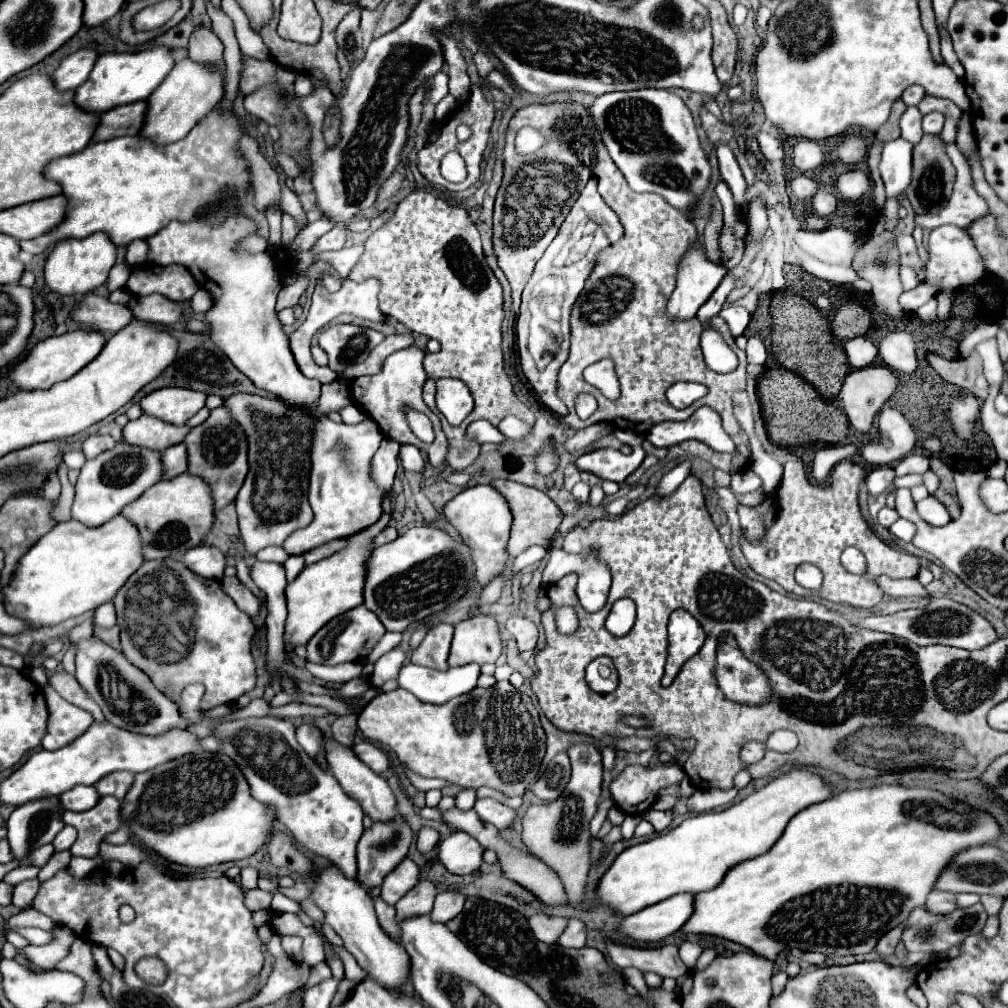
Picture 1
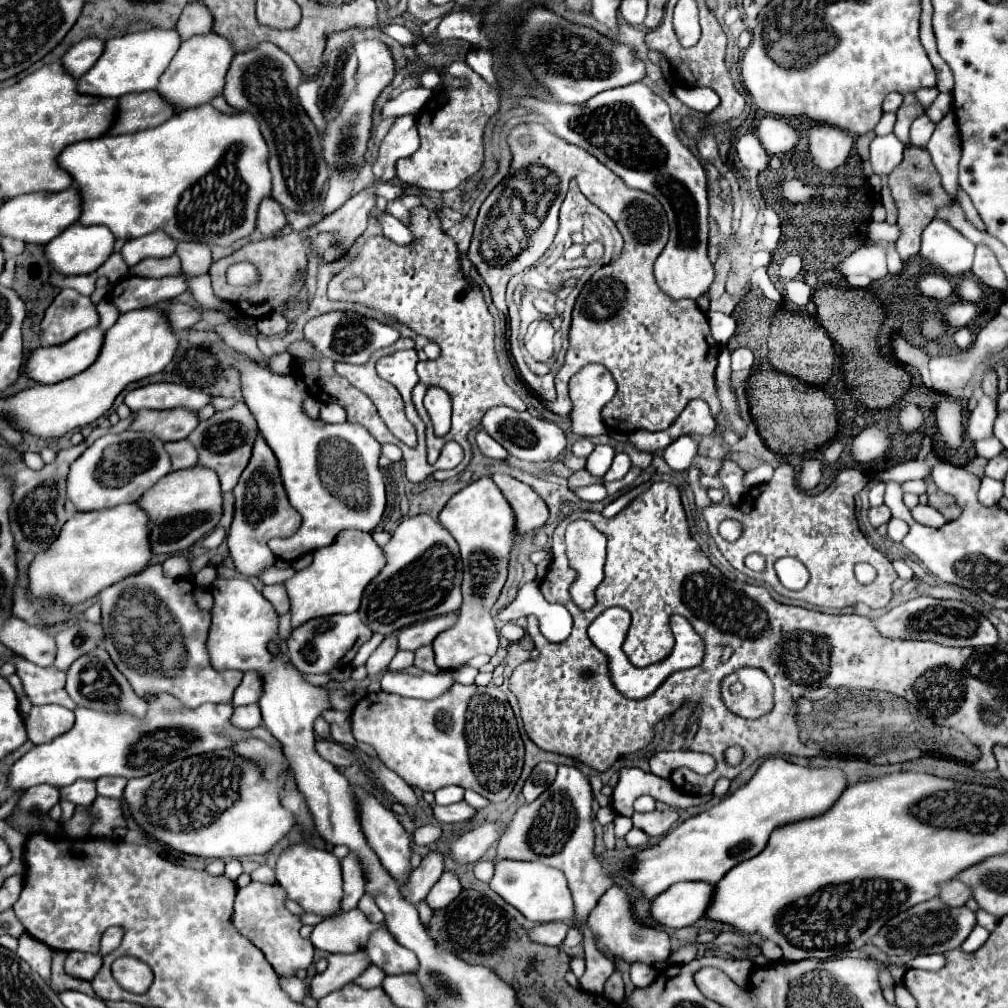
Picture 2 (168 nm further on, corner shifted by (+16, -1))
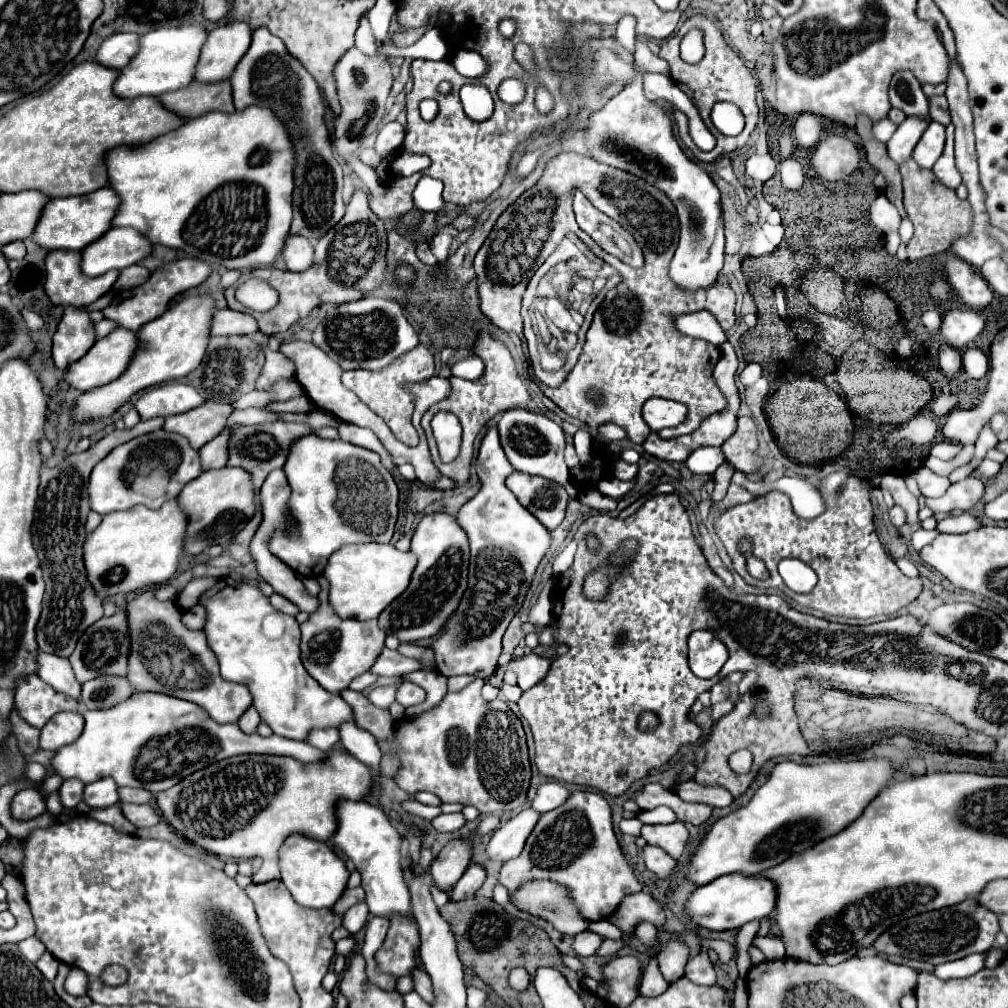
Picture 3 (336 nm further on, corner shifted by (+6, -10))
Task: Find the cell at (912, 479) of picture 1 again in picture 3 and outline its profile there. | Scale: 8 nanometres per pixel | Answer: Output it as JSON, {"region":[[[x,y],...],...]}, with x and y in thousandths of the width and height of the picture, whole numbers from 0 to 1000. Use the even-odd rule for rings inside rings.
{"region":[[[956,474],[940,484],[940,488],[933,494],[923,494],[919,500],[927,508],[942,508],[942,506],[964,506],[976,494],[976,480],[968,474]]]}

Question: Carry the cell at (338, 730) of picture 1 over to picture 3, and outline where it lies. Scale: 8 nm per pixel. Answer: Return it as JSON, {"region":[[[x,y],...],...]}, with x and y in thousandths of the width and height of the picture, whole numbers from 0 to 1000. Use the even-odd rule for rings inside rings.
{"region":[[[312,722],[312,726],[308,726],[308,730],[302,736],[306,736],[308,740],[312,740],[319,746],[325,746],[335,734],[337,734],[337,730],[335,730],[333,722]]]}

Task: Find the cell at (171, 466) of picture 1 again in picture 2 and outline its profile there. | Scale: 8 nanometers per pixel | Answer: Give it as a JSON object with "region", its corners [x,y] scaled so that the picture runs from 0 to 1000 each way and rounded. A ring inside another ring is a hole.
{"region":[[[185,436],[183,438],[173,438],[173,439],[165,439],[165,443],[167,443],[167,451],[171,451],[171,467],[173,465],[192,463],[196,449]]]}

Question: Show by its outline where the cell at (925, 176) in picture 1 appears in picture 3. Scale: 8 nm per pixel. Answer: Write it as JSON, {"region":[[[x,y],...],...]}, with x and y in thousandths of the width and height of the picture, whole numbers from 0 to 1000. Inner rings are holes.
{"region":[[[907,159],[893,165],[897,179],[897,206],[907,222],[907,234],[901,240],[901,258],[913,258],[940,248],[940,244],[962,232],[964,226],[964,206],[960,198],[952,198],[946,188],[938,187],[925,169],[915,169]]]}

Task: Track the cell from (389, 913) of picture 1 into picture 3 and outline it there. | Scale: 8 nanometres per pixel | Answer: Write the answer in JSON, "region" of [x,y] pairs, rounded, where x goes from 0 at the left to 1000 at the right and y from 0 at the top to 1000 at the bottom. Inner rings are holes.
{"region":[[[413,960],[411,966],[409,966],[409,970],[411,970],[411,982],[429,998],[429,996],[431,996],[431,984],[429,984],[427,968],[425,968],[421,962]]]}

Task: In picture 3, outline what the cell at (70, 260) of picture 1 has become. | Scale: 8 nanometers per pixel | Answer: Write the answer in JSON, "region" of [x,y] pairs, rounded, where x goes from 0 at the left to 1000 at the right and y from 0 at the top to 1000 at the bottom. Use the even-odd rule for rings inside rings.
{"region":[[[111,226],[81,248],[81,270],[85,274],[101,274],[113,266],[121,268],[149,254],[151,244],[135,226]]]}

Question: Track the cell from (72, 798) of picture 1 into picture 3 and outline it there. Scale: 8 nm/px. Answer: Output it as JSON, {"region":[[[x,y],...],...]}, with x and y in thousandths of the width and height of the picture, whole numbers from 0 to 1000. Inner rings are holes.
{"region":[[[101,772],[97,776],[85,778],[83,784],[83,796],[89,802],[105,802],[111,798],[117,798],[117,778],[113,778],[113,774],[109,772]]]}

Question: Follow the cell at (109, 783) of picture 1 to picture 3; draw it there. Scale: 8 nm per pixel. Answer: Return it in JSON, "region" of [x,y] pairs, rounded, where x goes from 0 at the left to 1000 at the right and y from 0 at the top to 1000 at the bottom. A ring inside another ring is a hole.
{"region":[[[119,782],[119,796],[131,796],[131,798],[147,798],[151,794],[151,788],[139,782]]]}

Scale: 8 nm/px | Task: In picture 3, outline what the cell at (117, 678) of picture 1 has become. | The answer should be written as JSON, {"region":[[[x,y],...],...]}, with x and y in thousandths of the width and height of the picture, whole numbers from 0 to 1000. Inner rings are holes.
{"region":[[[97,671],[81,679],[81,698],[87,704],[111,702],[131,688],[131,681],[125,673],[119,671]]]}

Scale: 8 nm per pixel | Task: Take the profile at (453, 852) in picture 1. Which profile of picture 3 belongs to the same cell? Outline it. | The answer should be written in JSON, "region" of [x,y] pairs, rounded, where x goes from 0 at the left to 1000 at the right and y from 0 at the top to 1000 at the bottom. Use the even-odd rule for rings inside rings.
{"region":[[[522,802],[516,808],[512,808],[510,812],[506,812],[504,815],[500,815],[488,829],[488,833],[484,835],[484,849],[488,853],[496,853],[502,855],[506,851],[512,851],[518,841],[520,835],[524,833],[526,825],[530,823],[530,817],[534,817],[536,813],[536,806],[532,806],[530,802]]]}

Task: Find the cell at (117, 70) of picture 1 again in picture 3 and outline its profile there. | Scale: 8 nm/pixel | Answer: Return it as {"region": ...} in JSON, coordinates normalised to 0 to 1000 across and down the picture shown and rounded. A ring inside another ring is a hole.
{"region":[[[198,24],[177,26],[177,28],[155,28],[139,38],[137,56],[119,69],[113,83],[113,91],[119,97],[135,97],[135,95],[159,95],[163,91],[171,91],[183,87],[192,79],[192,67],[196,65],[196,56],[200,44],[204,42],[204,28]]]}

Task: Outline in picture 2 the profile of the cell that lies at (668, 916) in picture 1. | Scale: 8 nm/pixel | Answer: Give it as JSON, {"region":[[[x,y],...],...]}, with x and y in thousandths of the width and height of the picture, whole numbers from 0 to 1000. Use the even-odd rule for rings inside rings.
{"region":[[[671,876],[647,894],[645,912],[657,920],[675,922],[696,912],[704,898],[708,878],[702,876]]]}

